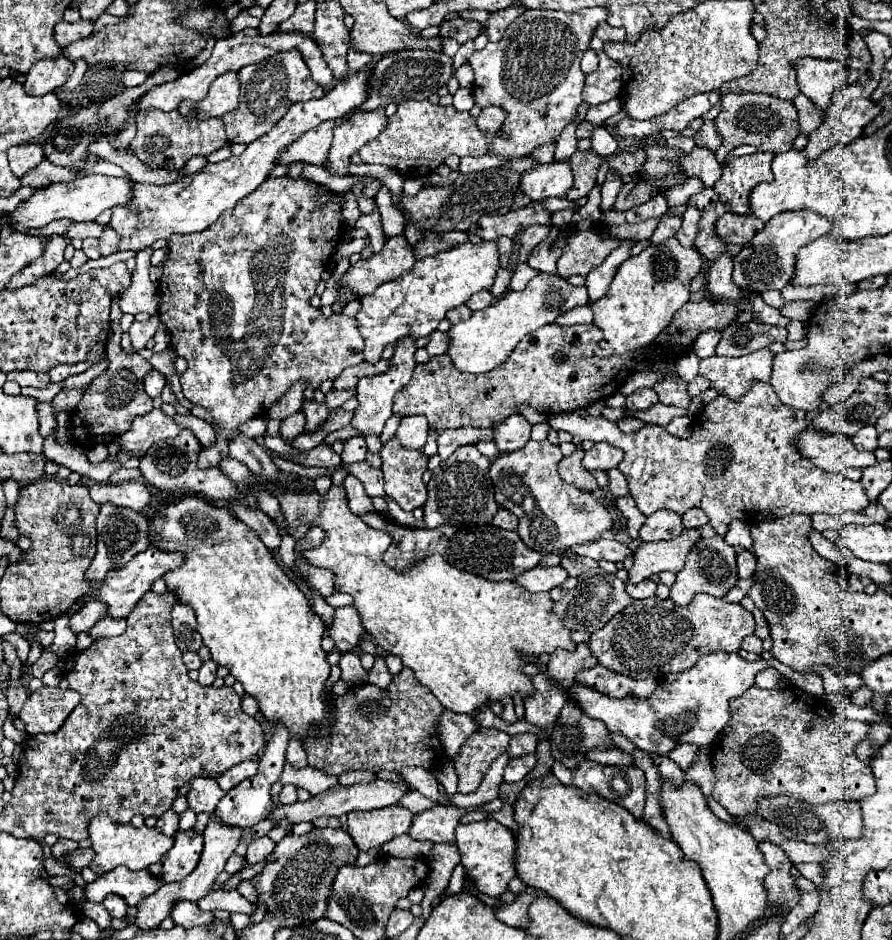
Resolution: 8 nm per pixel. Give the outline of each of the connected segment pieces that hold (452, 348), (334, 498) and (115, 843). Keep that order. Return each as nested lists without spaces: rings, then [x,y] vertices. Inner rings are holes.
[[[537,274],[527,284],[525,290],[521,292],[507,290],[493,306],[473,312],[473,316],[465,322],[453,324],[447,330],[449,346],[445,354],[451,358],[453,366],[461,372],[473,372],[473,374],[489,372],[501,362],[505,362],[505,356],[513,352],[513,348],[525,334],[531,334],[539,326],[555,322],[559,314],[585,304],[587,304],[585,286],[573,286],[555,274]]]
[[[275,484],[271,486],[271,492],[281,502],[281,510],[293,538],[303,538],[305,530],[309,530],[311,526],[321,526],[327,532],[323,544],[315,550],[309,550],[305,558],[313,566],[329,568],[335,572],[337,590],[353,596],[361,622],[365,630],[375,638],[375,644],[389,654],[401,656],[403,666],[411,668],[415,672],[415,678],[423,686],[427,686],[447,710],[475,714],[481,706],[489,706],[491,700],[503,702],[503,698],[513,698],[515,694],[527,700],[535,690],[531,676],[519,668],[527,664],[527,656],[553,654],[555,648],[563,648],[569,652],[577,648],[577,644],[571,640],[573,632],[563,624],[563,618],[559,614],[553,614],[555,602],[551,600],[549,592],[531,594],[517,582],[483,580],[481,576],[453,568],[439,554],[425,558],[421,564],[417,564],[417,568],[411,568],[407,572],[395,572],[393,568],[383,564],[383,552],[389,548],[391,542],[389,534],[373,530],[349,510],[343,486],[331,486],[327,496],[319,496],[313,486],[303,492],[281,492],[275,488]]]
[[[97,816],[89,822],[89,840],[95,852],[89,868],[99,876],[117,866],[127,866],[129,870],[145,870],[147,866],[159,862],[161,856],[165,856],[165,852],[169,852],[169,848],[173,846],[173,838],[161,834],[157,828],[133,828],[131,824],[117,824],[105,816]]]

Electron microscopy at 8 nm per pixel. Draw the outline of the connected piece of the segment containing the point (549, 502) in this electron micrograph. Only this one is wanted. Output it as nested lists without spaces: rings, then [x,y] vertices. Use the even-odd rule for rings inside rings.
[[[527,442],[525,448],[495,458],[491,464],[491,480],[499,506],[517,514],[517,534],[525,546],[541,554],[577,560],[573,548],[599,540],[611,530],[613,520],[607,506],[593,492],[581,490],[557,474],[557,462],[561,458],[559,446],[551,442]]]

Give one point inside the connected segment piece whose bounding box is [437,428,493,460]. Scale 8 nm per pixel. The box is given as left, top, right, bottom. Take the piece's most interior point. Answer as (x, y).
(450, 440)

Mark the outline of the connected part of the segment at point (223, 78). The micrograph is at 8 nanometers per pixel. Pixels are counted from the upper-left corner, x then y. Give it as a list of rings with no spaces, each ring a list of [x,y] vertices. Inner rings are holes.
[[[237,72],[221,74],[213,84],[207,96],[199,102],[185,100],[179,106],[179,112],[187,120],[209,120],[221,118],[225,112],[231,112],[239,104],[239,76]]]

